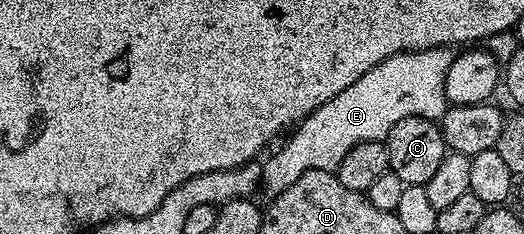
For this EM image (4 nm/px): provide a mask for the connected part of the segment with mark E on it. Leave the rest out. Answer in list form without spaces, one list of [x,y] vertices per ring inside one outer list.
[[[450,47],[426,48],[420,52],[398,52],[385,58],[385,62],[373,66],[373,70],[369,70],[369,74],[361,74],[361,78],[357,78],[357,82],[353,82],[353,86],[345,86],[345,90],[341,90],[341,94],[329,98],[329,102],[325,102],[325,106],[313,110],[313,114],[309,114],[299,121],[294,131],[288,135],[292,136],[268,160],[262,161],[262,191],[264,193],[267,191],[268,197],[274,198],[280,196],[285,190],[289,190],[289,186],[293,186],[293,182],[297,182],[297,178],[301,178],[309,170],[329,172],[338,169],[339,163],[343,161],[345,154],[349,154],[349,150],[353,150],[353,146],[374,140],[386,141],[393,126],[403,118],[420,116],[431,121],[442,121],[443,115],[446,114],[449,107],[445,86],[452,59],[453,52]]]

